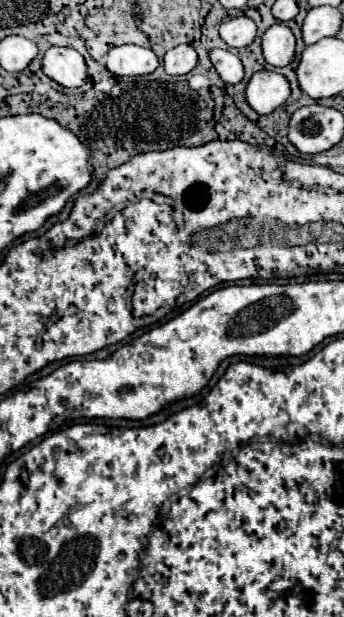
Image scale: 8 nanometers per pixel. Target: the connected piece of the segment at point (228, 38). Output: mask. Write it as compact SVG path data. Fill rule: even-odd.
M235 16L235 18L225 18L219 26L219 34L223 42L229 48L243 48L249 46L255 38L255 22L247 16Z

